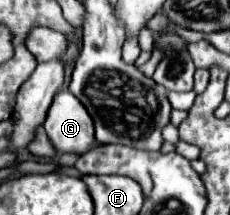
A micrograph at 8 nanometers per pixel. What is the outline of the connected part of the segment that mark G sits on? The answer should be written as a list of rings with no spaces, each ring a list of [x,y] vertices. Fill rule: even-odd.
[[[68,90],[54,96],[44,130],[52,144],[64,152],[84,154],[94,142],[94,124],[86,108]]]

